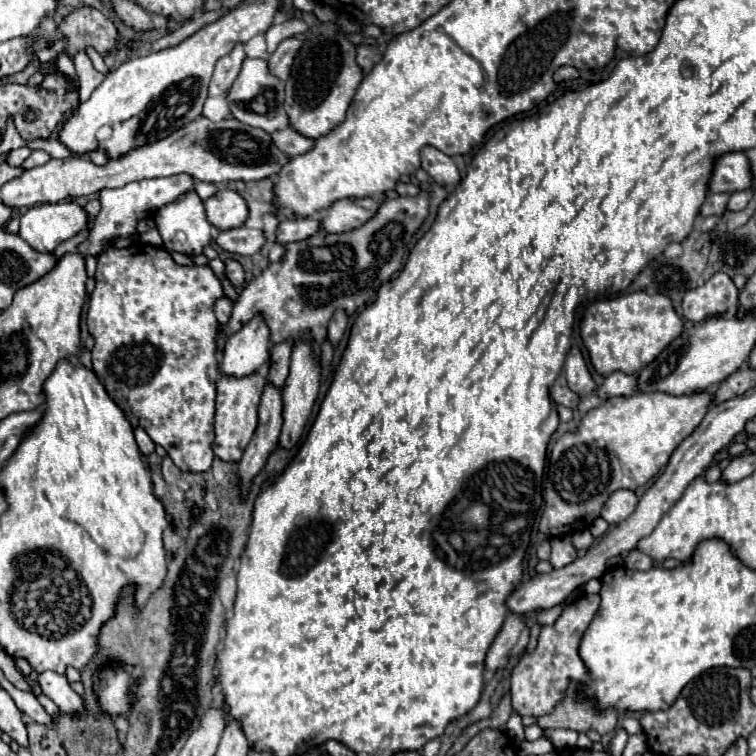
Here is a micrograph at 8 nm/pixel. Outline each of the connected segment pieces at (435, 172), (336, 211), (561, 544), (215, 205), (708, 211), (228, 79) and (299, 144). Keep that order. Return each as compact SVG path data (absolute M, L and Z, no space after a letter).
M426 146L422 150L422 168L426 170L426 174L438 182L438 184L458 184L460 182L460 172L458 168L454 166L452 158L446 156L444 152L432 148L432 146Z
M344 198L334 202L322 216L322 230L328 234L342 234L368 222L378 210L372 198Z
M560 536L560 538L552 538L552 556L550 556L550 564L554 568L564 568L570 562L576 560L576 548L572 546L570 536Z
M220 190L204 202L206 214L212 226L218 230L232 230L246 222L248 206L246 200L234 190Z
M708 192L706 194L706 200L700 208L700 214L706 218L706 216L712 216L712 214L724 214L726 212L726 204L728 204L728 198L730 194L728 192L722 192L722 194L712 194Z
M236 44L230 54L222 56L218 60L214 76L212 76L212 82L210 82L210 96L218 96L218 94L228 92L228 88L234 82L234 78L240 74L244 58L246 58L244 56L244 46Z
M286 128L286 130L274 132L272 134L272 140L290 158L292 156L298 156L298 154L306 154L306 150L312 150L314 148L314 140L298 134L294 128Z

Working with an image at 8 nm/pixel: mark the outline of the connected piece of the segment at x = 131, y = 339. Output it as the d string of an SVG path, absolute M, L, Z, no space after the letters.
M136 242L130 248L108 248L98 256L98 270L96 270L96 288L90 294L90 308L88 308L88 330L94 336L96 344L92 348L92 370L114 400L114 404L126 414L132 428L142 428L154 444L160 444L174 464L180 470L190 472L206 472L212 466L214 452L214 398L216 398L216 380L218 380L218 362L216 362L216 336L218 336L218 320L214 316L214 302L224 296L222 282L212 272L210 266L180 266L172 260L172 256L164 248L156 248L150 244Z

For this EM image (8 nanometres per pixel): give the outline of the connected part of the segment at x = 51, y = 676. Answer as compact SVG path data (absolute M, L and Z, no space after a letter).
M46 670L38 674L38 684L42 688L42 694L46 694L62 712L72 714L76 710L82 710L82 698L70 688L66 676Z

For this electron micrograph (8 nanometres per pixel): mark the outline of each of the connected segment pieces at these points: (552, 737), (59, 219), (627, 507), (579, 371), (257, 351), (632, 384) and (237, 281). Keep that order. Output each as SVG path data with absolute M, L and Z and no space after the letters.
M546 729L543 736L548 738L556 749L575 747L578 732L568 729Z
M74 202L38 204L20 218L18 236L30 244L32 250L52 252L60 242L78 234L88 222L84 208Z
M618 490L606 500L606 504L602 508L602 518L610 526L616 526L616 524L626 520L636 510L636 504L638 504L638 498L636 498L634 492Z
M574 346L568 356L566 356L566 362L564 362L564 372L566 372L566 380L568 380L568 386L570 390L574 390L576 394L580 396L586 396L590 392L594 392L596 384L586 368L586 362L582 358L582 352Z
M252 318L240 332L226 338L220 372L246 376L260 370L270 356L270 330L262 318Z
M612 372L604 378L604 384L596 390L598 398L604 402L616 396L632 396L636 392L636 376L628 376L624 372Z
M226 260L224 264L226 264L224 274L226 274L226 278L230 280L230 284L232 284L234 288L244 286L244 268L242 268L242 264L236 262L236 260Z

